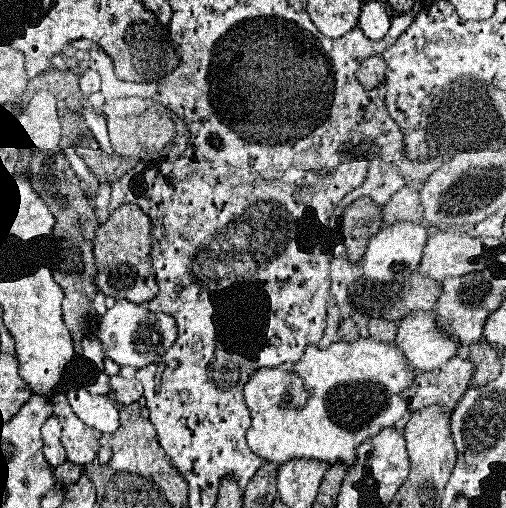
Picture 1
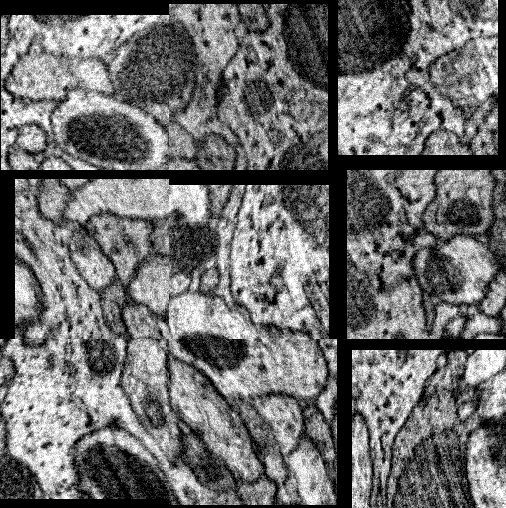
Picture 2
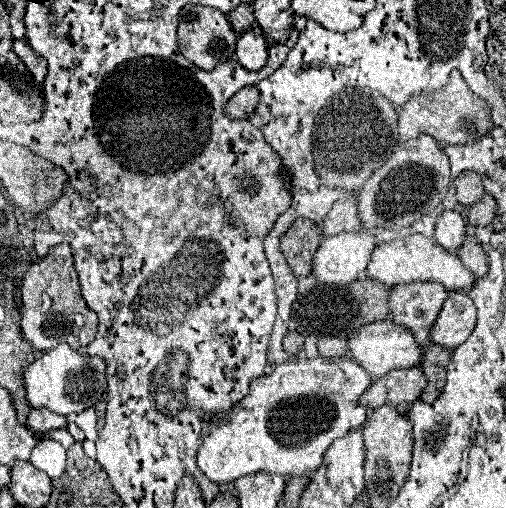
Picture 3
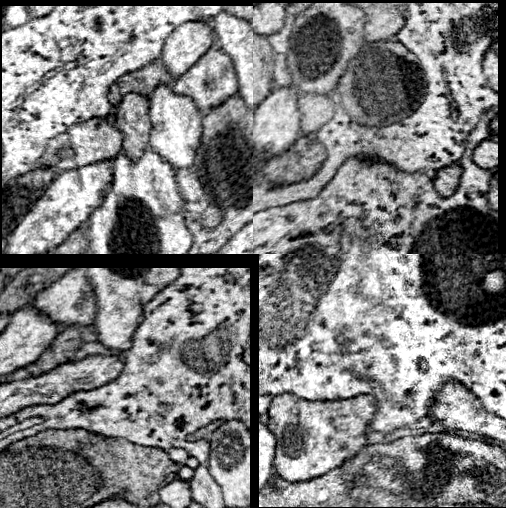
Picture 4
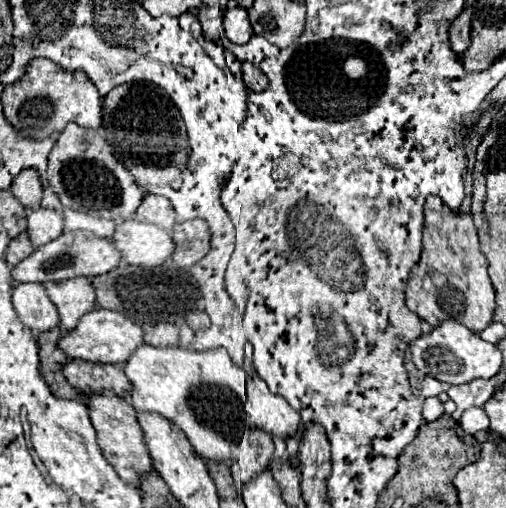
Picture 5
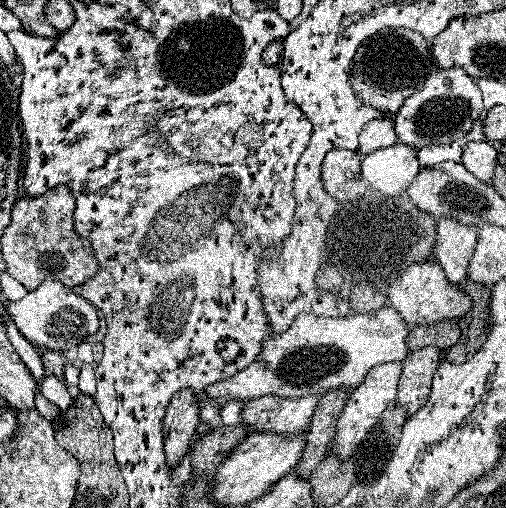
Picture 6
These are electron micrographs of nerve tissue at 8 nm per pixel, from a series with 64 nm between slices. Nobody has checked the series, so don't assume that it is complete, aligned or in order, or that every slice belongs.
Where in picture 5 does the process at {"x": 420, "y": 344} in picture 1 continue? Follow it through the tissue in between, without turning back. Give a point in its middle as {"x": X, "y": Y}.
{"x": 105, "y": 337}

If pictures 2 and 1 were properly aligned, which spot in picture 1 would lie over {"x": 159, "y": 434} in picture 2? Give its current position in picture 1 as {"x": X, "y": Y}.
{"x": 425, "y": 505}

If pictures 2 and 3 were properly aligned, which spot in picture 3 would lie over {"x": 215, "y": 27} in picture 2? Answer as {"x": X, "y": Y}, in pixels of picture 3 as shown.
{"x": 290, "y": 112}

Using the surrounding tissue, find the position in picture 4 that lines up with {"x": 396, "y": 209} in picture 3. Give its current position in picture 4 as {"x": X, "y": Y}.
{"x": 300, "y": 62}

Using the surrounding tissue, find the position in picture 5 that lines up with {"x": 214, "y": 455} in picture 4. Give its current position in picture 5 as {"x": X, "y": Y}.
{"x": 439, "y": 374}

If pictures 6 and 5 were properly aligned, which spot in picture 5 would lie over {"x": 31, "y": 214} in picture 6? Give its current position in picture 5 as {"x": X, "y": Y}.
{"x": 459, "y": 235}

